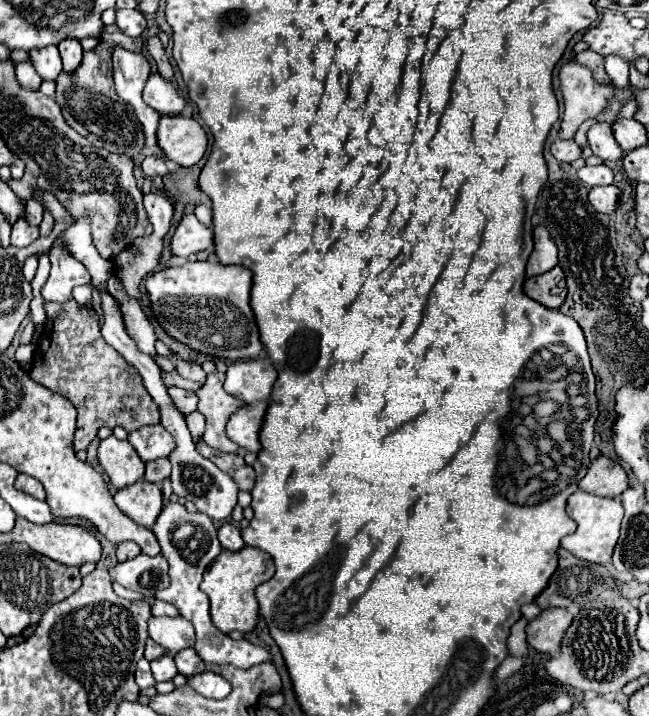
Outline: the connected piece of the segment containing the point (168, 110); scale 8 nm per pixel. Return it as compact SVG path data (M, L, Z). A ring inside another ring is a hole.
M160 73L148 77L144 87L144 101L160 115L178 115L186 105L186 101L178 95L176 87L170 81L162 79Z

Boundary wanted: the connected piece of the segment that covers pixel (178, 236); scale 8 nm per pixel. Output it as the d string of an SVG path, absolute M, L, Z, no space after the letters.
M184 217L180 225L174 231L170 249L176 257L190 257L192 253L206 251L214 245L214 233L212 229L204 227L196 217Z

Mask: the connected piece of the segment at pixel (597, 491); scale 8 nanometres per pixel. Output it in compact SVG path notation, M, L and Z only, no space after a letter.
M598 457L590 463L588 473L578 483L578 487L600 497L618 497L628 487L628 475L620 467L620 463L608 457Z

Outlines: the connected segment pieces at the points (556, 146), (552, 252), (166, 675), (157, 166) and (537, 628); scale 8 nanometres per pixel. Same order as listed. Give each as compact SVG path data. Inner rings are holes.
M556 139L552 143L552 155L558 161L572 163L572 161L576 161L582 155L582 149L576 145L576 141L560 141L560 139Z
M538 225L538 227L534 227L532 235L534 235L534 251L526 265L526 277L542 275L542 273L550 271L552 267L556 267L556 263L558 263L558 249L550 241L548 231L544 231L542 225Z
M164 655L152 661L152 675L156 681L170 681L176 675L176 665L174 665L172 655Z
M146 157L142 161L142 173L146 177L164 177L168 173L168 167L164 163L164 159L158 159L158 157Z
M548 607L528 623L528 643L540 653L554 653L570 623L572 615L566 609Z

